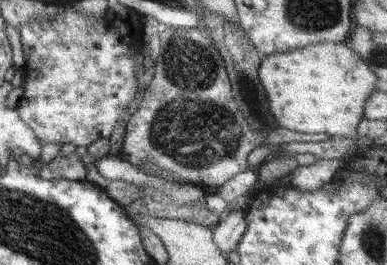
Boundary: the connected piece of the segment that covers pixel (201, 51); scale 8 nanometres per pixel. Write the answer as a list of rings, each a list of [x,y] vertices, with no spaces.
[[[167,28],[160,35],[160,52],[156,58],[154,75],[139,102],[139,108],[126,123],[126,132],[119,157],[129,164],[143,170],[145,162],[154,164],[159,170],[172,172],[177,178],[183,178],[203,189],[216,185],[219,188],[233,176],[247,170],[249,153],[257,147],[268,144],[280,146],[286,142],[301,142],[303,134],[285,128],[259,132],[253,130],[245,120],[233,98],[231,81],[225,70],[223,57],[219,55],[213,39],[203,29]]]

